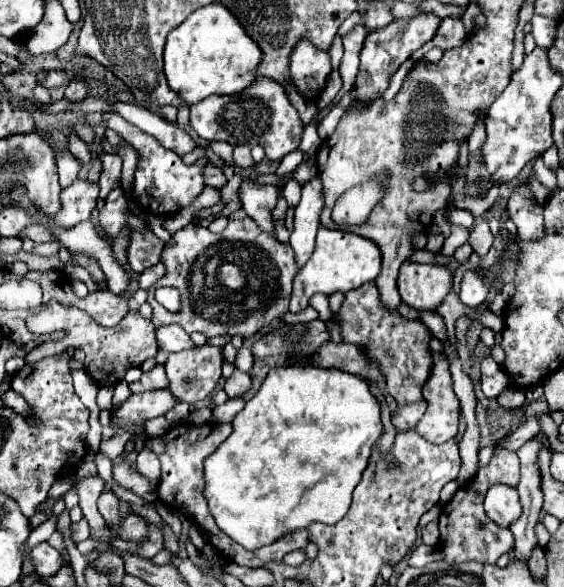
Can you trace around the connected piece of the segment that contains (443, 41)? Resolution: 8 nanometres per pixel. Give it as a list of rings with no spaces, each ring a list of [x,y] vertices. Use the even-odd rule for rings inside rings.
[[[445,18],[445,20],[439,24],[435,36],[433,36],[429,42],[425,43],[425,46],[421,46],[411,58],[413,58],[413,60],[421,60],[431,48],[453,50],[453,48],[461,46],[461,44],[465,42],[465,38],[467,38],[467,32],[465,32],[465,28],[463,28],[461,18]]]

